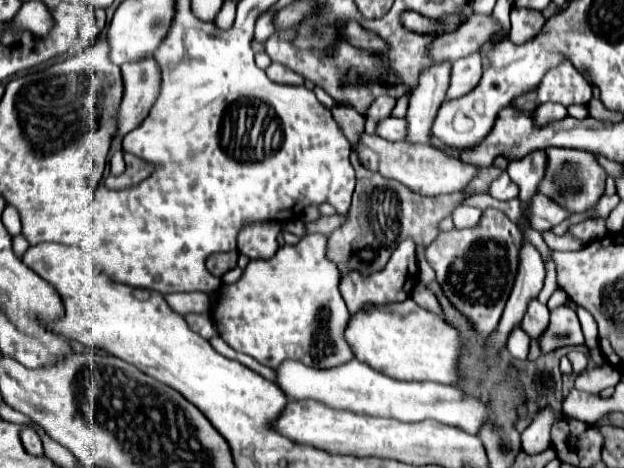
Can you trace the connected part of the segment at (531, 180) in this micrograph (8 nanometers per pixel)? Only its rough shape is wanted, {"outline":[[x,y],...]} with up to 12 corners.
{"outline":[[533,151],[509,161],[507,173],[519,185],[521,233],[529,227],[529,199],[545,177],[547,153]]}

